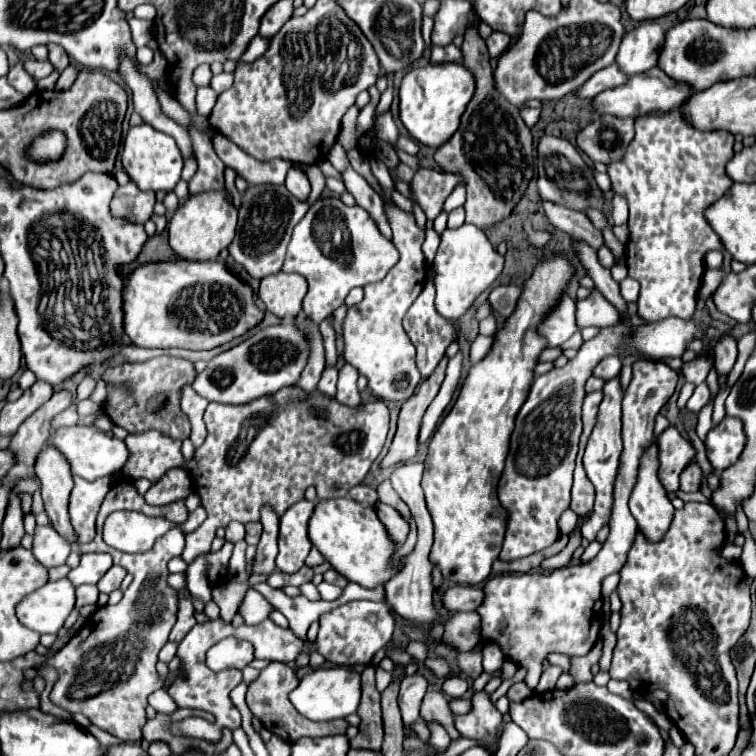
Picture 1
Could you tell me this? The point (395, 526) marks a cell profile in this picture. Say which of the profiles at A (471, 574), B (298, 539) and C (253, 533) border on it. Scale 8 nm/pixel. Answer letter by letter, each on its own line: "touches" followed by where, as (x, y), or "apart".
A: apart
B: apart
C: apart

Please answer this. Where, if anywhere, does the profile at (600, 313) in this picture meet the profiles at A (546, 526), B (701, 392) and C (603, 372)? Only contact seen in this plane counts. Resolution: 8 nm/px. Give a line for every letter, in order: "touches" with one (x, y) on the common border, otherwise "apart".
A: touches (609, 325)
B: apart
C: apart

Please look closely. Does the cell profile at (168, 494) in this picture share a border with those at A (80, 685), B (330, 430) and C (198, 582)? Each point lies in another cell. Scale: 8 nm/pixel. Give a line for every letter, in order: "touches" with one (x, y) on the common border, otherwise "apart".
A: touches (162, 504)
B: touches (183, 470)
C: apart

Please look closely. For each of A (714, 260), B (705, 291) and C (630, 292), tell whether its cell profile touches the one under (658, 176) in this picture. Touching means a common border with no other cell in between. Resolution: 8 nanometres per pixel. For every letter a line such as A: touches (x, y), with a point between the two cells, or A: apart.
A: touches (706, 253)
B: touches (700, 283)
C: touches (638, 283)

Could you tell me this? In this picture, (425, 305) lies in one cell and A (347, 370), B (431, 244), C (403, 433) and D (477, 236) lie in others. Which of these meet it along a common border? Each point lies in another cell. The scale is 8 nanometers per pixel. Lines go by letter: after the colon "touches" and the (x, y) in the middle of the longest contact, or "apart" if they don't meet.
A: apart
B: apart
C: touches (434, 368)
D: touches (434, 301)

